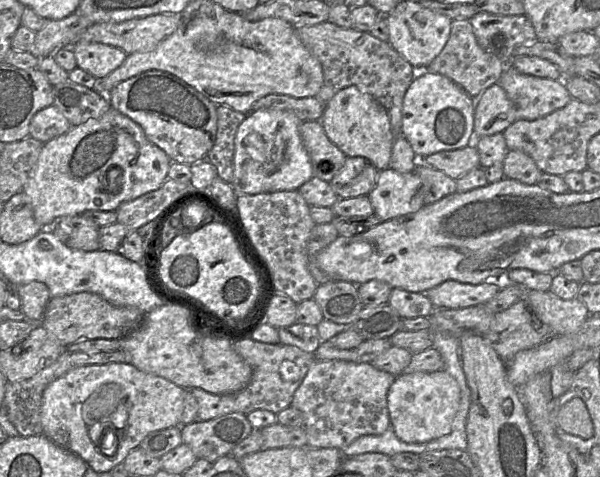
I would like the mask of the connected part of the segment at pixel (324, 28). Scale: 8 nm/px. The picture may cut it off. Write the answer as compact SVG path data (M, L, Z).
M329 21L313 26L296 27L296 30L302 44L318 59L322 66L324 81L316 97L327 104L341 89L352 85L357 86L371 95L386 109L394 135L402 136L403 98L411 82L417 75L417 69L407 62L389 42L377 39L370 32L342 28Z

